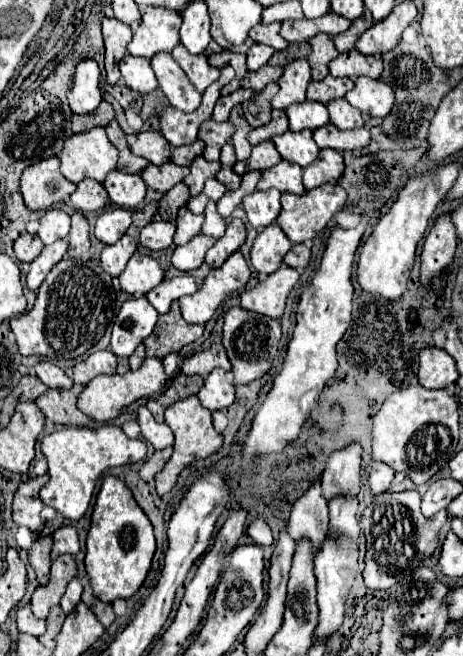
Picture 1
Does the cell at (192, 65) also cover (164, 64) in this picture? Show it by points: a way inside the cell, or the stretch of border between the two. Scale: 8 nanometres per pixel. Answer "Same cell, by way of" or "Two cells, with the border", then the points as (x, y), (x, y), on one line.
Two cells, with the border (171, 53), (172, 58), (184, 70), (194, 88), (199, 93), (202, 93)

